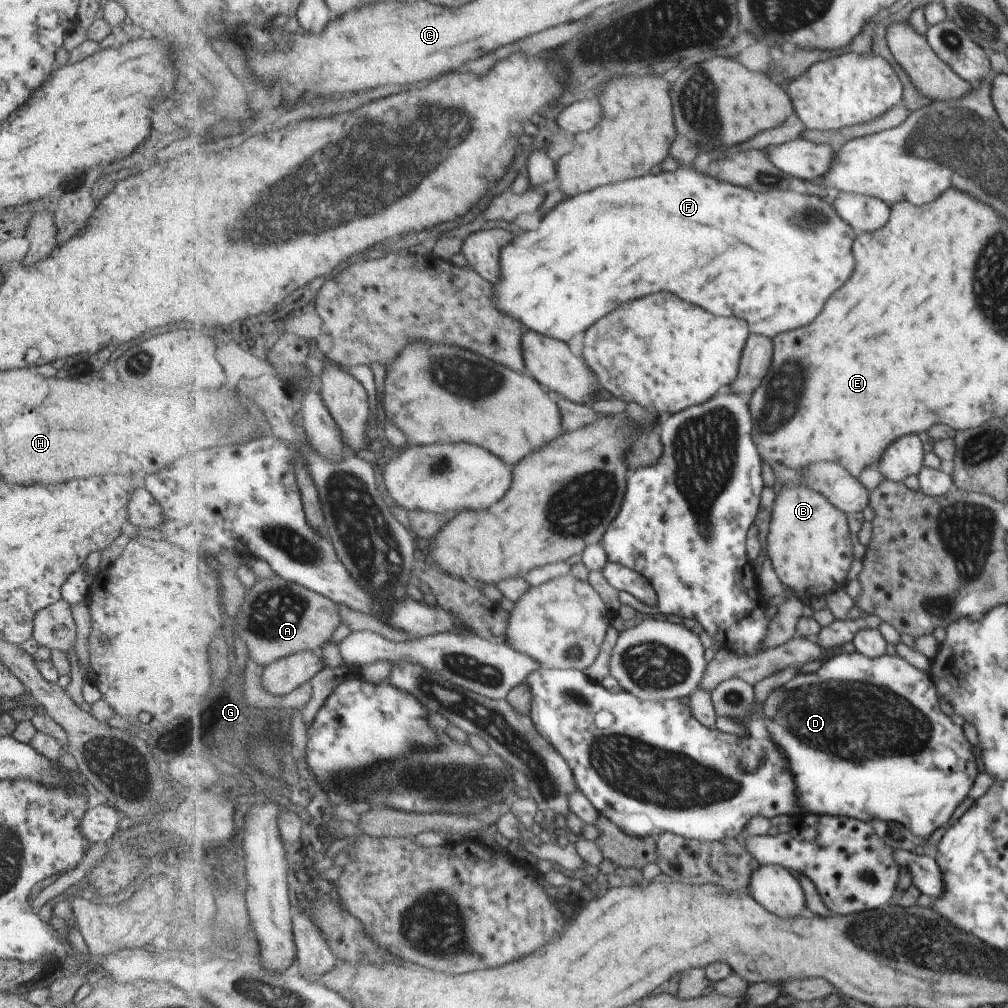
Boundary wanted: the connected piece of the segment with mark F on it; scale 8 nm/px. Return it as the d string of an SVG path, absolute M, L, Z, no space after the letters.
M679 166L674 171L659 174L645 175L642 177L629 177L623 182L601 186L589 194L581 194L577 198L566 198L550 213L542 217L537 228L531 228L525 233L515 235L514 240L502 252L502 280L493 283L496 286L496 305L512 317L519 319L525 330L531 329L542 335L569 342L575 334L585 332L593 326L595 320L609 314L621 302L631 302L637 298L645 298L655 292L673 292L689 302L699 302L703 308L711 310L719 316L739 316L751 322L751 332L774 339L780 334L809 326L817 320L823 312L827 298L839 290L853 274L856 268L854 258L854 245L857 232L838 213L831 204L823 204L821 198L813 195L799 194L791 189L786 191L770 190L758 192L751 187L736 185L729 181L703 176L693 168Z

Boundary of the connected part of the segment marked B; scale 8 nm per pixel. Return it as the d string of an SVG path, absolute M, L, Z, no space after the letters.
M789 484L776 492L766 548L774 572L785 588L805 598L844 588L855 560L847 516L815 489Z

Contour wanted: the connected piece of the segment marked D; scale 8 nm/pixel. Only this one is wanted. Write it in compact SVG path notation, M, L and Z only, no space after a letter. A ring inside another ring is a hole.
M838 654L814 673L797 675L763 702L771 736L795 766L803 804L815 814L879 818L903 826L905 836L922 839L945 824L975 780L975 760L961 727L943 714L934 682L927 672L907 664L897 654L874 659L859 654ZM771 710L777 710L777 722Z

